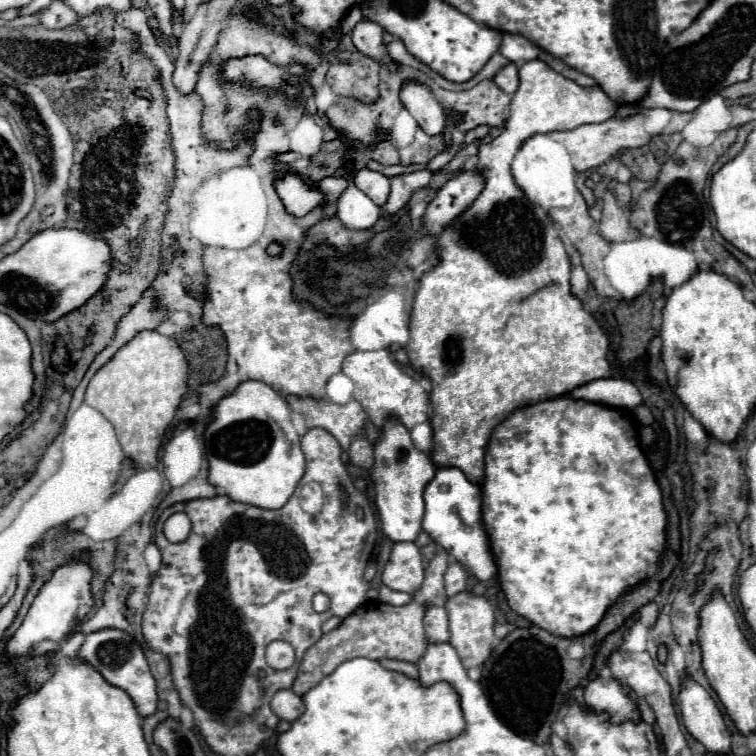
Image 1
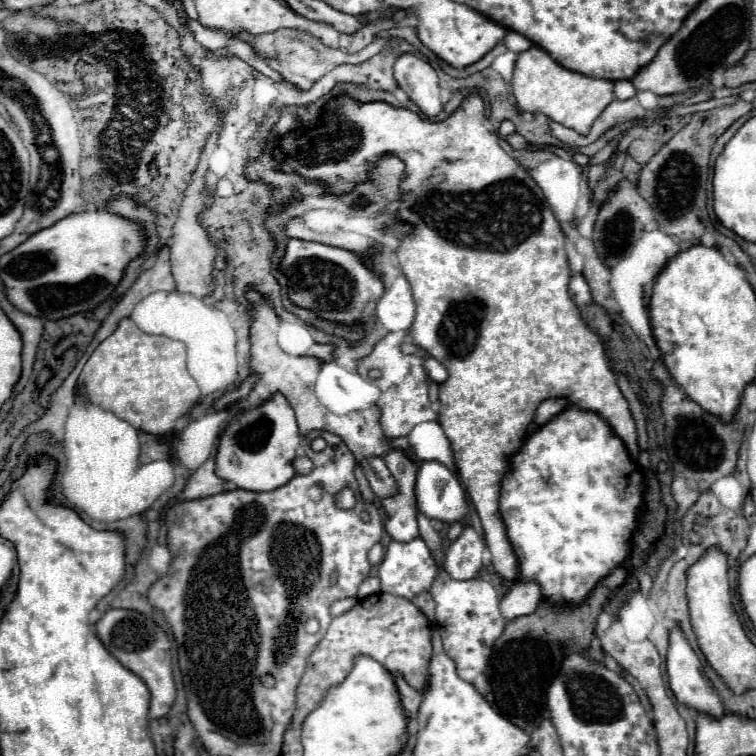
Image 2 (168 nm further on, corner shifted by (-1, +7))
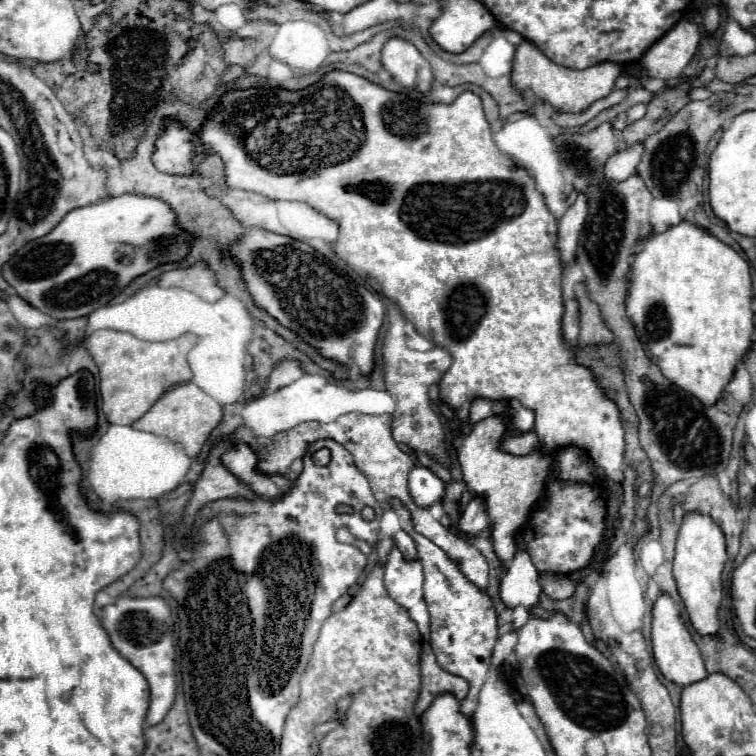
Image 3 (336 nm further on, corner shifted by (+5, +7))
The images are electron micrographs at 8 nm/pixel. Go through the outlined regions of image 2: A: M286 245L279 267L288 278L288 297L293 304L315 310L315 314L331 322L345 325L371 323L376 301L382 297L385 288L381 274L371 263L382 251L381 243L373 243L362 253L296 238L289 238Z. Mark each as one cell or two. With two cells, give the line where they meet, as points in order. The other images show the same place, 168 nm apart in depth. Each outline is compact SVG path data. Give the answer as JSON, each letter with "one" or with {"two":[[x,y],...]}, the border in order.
{"A":"one"}

